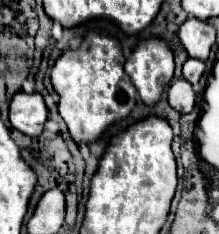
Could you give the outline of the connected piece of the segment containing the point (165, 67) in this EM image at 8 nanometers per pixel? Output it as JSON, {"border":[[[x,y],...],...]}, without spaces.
{"border":[[[157,38],[141,42],[125,62],[125,72],[147,106],[159,102],[173,78],[173,70],[173,52]]]}

